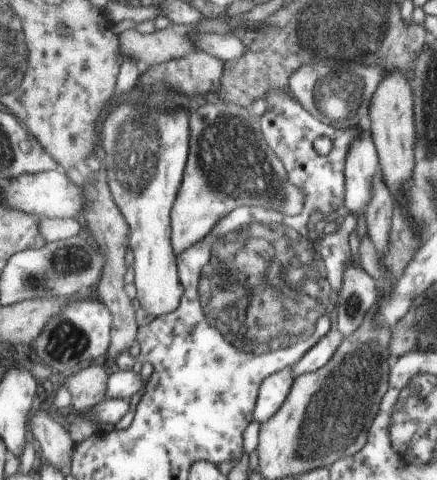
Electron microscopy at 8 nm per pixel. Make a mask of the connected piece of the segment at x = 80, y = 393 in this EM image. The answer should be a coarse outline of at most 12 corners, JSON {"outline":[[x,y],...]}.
{"outline":[[84,367],[67,377],[72,405],[86,414],[105,399],[103,367]]}

